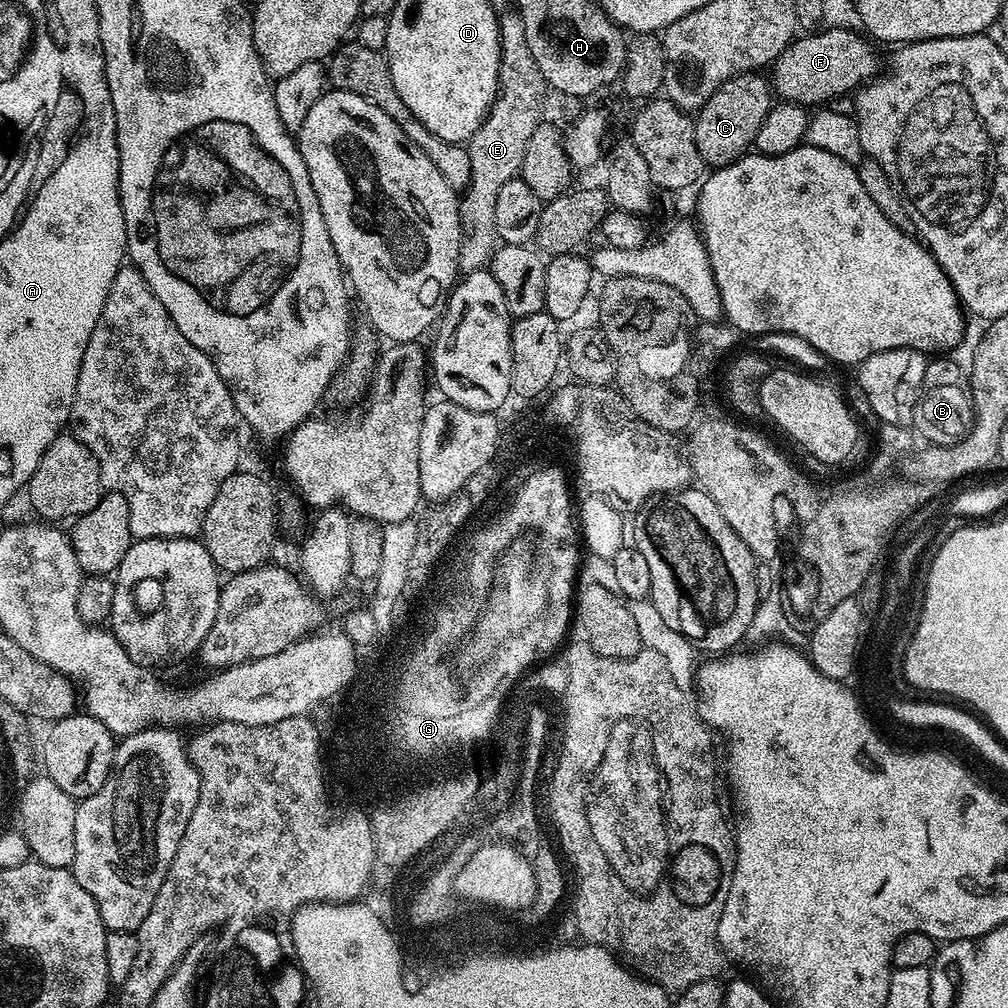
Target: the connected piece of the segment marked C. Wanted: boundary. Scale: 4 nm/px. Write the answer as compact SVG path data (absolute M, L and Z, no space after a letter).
M755 71L743 72L740 76L730 78L710 94L710 98L695 113L696 141L698 154L702 154L705 165L713 169L726 166L740 159L755 145L758 126L762 118L771 110L774 93L769 81Z

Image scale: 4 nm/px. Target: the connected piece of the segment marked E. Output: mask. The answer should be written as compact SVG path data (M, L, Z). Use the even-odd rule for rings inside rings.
M501 11L500 22L500 82L496 100L488 117L466 147L470 156L470 178L460 196L460 245L458 266L461 273L481 271L491 261L498 244L494 226L494 206L506 182L517 179L531 134L542 121L546 85L530 46L526 46L526 26L522 26L519 12Z

